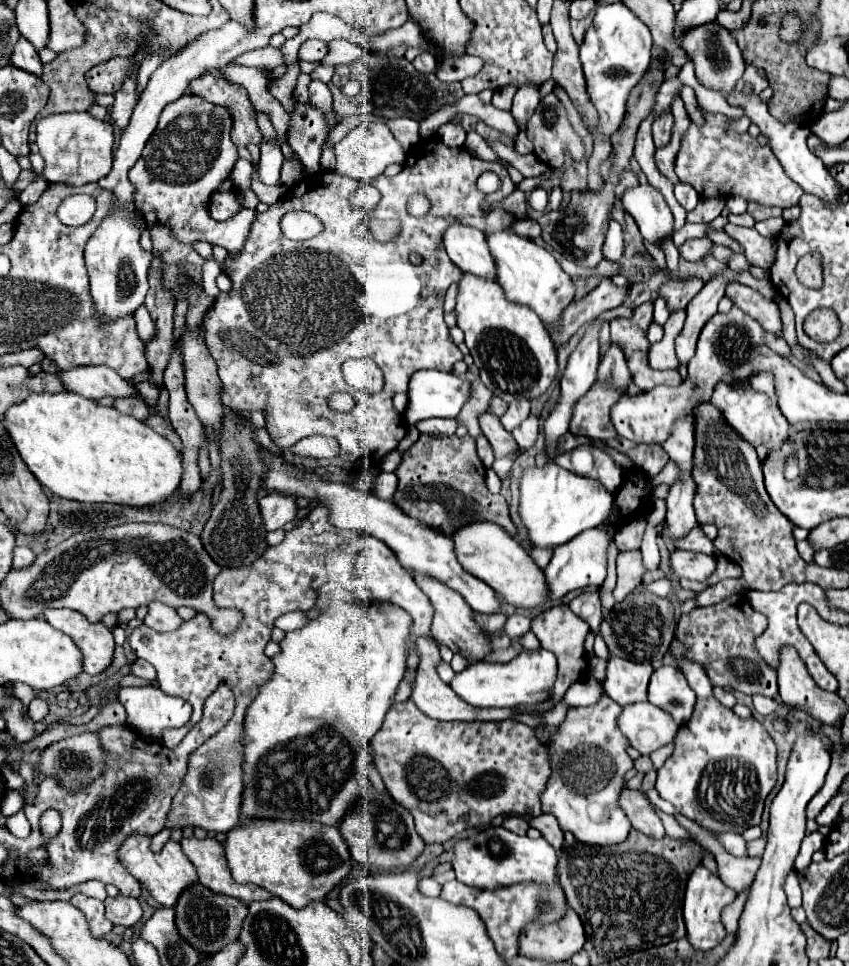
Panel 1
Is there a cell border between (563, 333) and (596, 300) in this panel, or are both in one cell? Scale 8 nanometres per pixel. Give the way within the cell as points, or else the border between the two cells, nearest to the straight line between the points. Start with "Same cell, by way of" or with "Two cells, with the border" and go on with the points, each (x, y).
Same cell, by way of (572, 327)

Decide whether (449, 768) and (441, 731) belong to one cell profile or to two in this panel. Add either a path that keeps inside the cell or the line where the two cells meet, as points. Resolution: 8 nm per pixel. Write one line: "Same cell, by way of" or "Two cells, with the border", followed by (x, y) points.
Same cell, by way of (450, 749)

